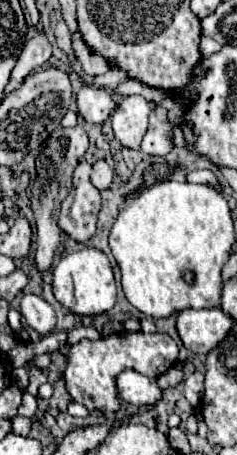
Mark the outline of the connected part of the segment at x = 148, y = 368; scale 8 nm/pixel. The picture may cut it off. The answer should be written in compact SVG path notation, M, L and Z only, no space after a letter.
M119 332L103 336L95 342L79 340L71 346L65 368L65 388L71 398L83 404L87 410L99 410L101 414L115 414L121 408L117 392L117 376L123 370L135 370L143 376L157 378L173 368L179 360L179 348L169 334L145 334L145 332Z

